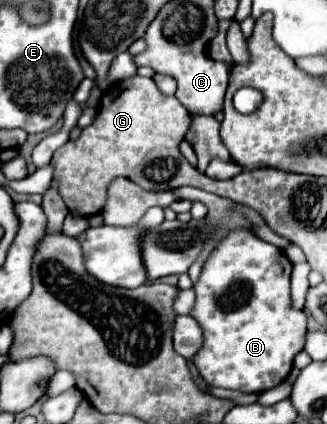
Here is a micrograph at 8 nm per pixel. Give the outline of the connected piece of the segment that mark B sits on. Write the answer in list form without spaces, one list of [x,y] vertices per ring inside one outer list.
[[[246,229],[232,231],[212,251],[198,283],[194,285],[196,305],[192,311],[192,317],[198,319],[204,331],[204,345],[194,357],[194,365],[208,385],[240,393],[262,393],[288,377],[296,353],[302,351],[302,335],[306,333],[304,311],[296,311],[290,305],[290,271],[292,263],[282,249],[258,241],[254,233]]]

